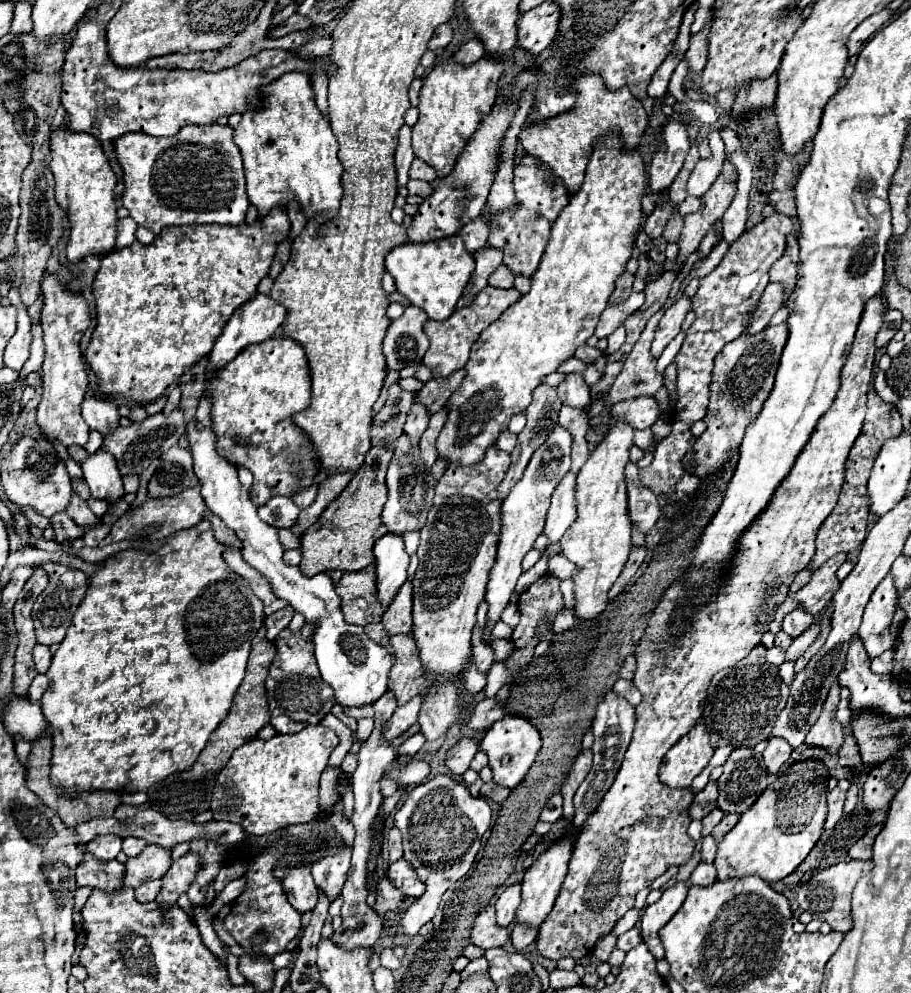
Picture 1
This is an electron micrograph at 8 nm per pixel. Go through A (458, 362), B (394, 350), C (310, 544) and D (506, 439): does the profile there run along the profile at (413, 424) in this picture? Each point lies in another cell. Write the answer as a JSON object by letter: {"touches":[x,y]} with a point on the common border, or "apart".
{"A":"apart","B":"apart","C":{"touches":[406,416]},"D":"apart"}

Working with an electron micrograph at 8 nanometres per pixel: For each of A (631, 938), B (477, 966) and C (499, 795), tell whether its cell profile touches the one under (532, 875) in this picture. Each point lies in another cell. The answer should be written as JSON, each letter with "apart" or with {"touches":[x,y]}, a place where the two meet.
{"A":"apart","B":"apart","C":"apart"}

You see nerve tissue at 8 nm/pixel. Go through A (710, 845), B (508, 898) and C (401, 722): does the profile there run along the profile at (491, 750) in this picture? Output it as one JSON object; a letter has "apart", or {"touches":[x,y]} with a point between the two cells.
{"A":"apart","B":"apart","C":"apart"}

